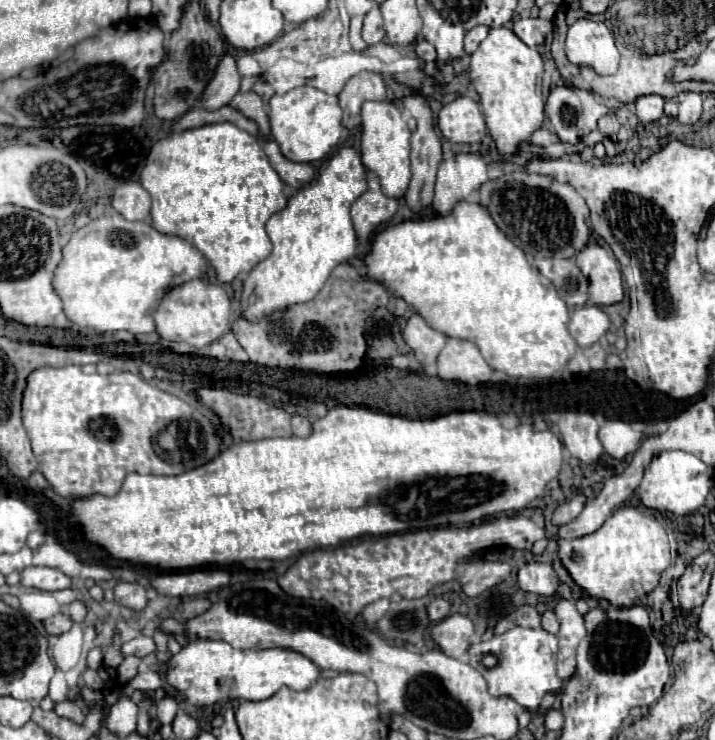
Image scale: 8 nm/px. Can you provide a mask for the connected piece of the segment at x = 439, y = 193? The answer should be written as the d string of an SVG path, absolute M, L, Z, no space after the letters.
M456 154L444 160L438 168L432 210L438 216L448 216L454 204L466 200L486 180L486 162L478 154Z

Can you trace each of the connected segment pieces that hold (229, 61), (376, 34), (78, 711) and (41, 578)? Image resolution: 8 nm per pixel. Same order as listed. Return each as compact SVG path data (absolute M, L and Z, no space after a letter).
M224 56L218 64L216 76L202 94L202 106L206 110L218 110L226 106L238 94L240 80L242 78L236 72L236 60L232 56Z
M372 8L372 10L364 16L362 38L364 38L364 42L366 42L366 44L378 44L378 42L382 42L382 40L386 38L380 8Z
M78 694L74 700L64 700L64 702L56 704L54 712L56 712L58 716L62 716L62 718L70 718L70 720L82 724L82 722L84 722L84 700L82 700L82 696Z
M28 566L22 572L22 586L38 588L38 590L64 590L72 584L72 580L54 568Z

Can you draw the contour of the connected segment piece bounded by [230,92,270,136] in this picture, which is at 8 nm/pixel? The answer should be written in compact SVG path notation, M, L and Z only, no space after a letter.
M248 92L246 96L238 96L238 100L232 100L230 106L236 108L236 110L240 110L244 116L256 120L258 126L260 126L260 132L262 132L264 136L268 136L268 132L270 132L268 116L266 116L262 98L260 98L256 92Z

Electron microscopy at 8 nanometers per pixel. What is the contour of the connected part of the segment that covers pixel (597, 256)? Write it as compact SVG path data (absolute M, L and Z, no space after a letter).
M590 242L582 252L578 252L574 260L582 274L586 274L588 278L590 302L598 306L608 306L624 298L620 264L600 244Z

